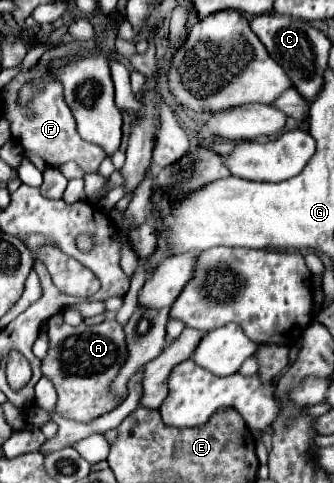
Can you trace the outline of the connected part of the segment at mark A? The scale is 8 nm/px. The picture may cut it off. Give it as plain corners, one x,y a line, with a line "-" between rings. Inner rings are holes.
55,315
55,319
47,321
49,333
49,353
43,359
43,375
49,377
59,393
57,413
75,419
75,421
91,421
99,415
105,415
119,407
123,399
119,399
111,391
113,379
119,375
121,367
127,361
127,345
123,327
115,319
107,319
99,325
77,325
71,327
63,321
63,315

